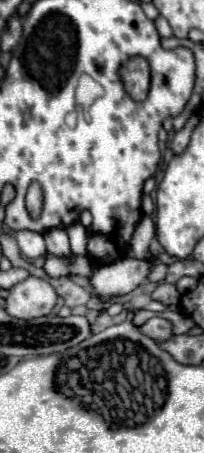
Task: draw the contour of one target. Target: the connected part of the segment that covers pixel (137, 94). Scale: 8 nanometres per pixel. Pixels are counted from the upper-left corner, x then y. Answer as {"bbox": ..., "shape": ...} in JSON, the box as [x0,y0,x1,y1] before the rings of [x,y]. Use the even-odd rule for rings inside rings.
{"bbox":[120,56,150,102],"shape":[[[136,56],[130,58],[124,66],[120,66],[120,78],[124,84],[124,90],[128,96],[132,96],[136,102],[142,102],[148,96],[150,88],[150,66],[144,58]]]}

